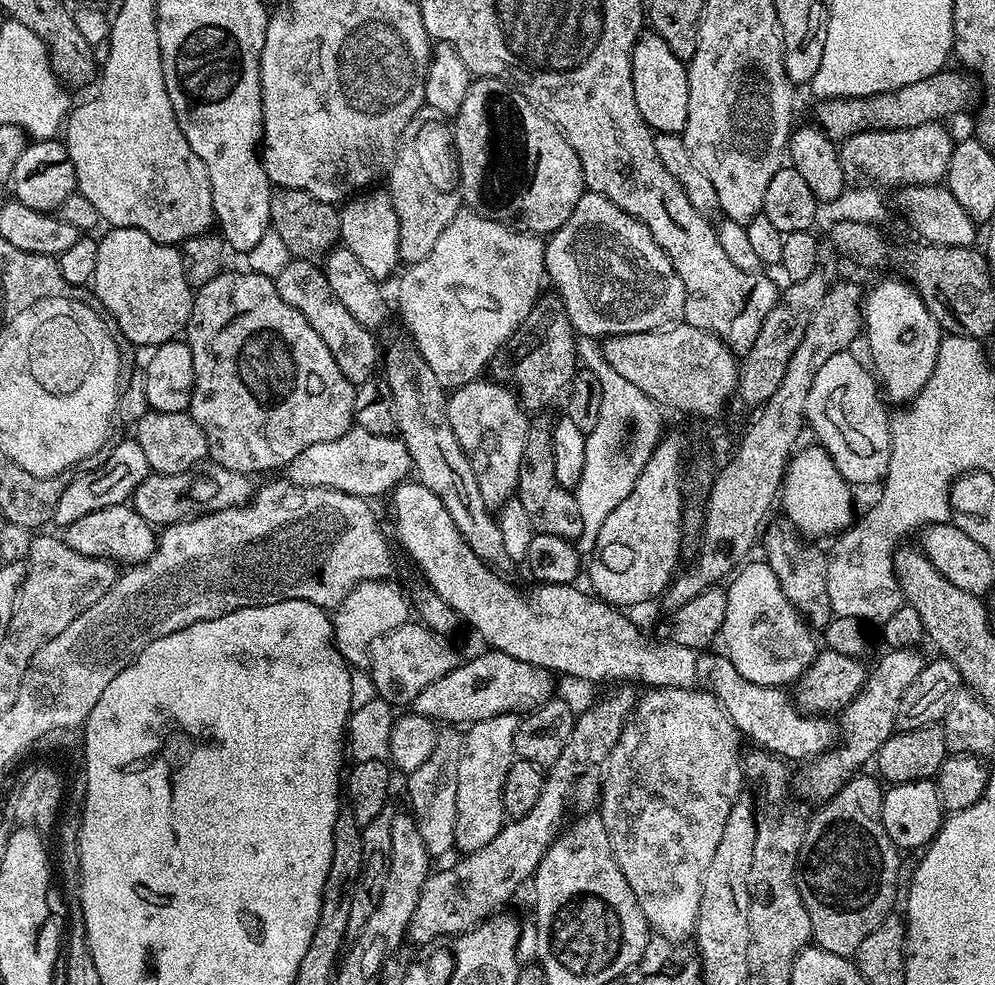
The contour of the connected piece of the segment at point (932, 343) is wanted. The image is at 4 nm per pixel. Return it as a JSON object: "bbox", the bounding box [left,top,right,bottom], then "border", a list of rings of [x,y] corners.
{"bbox":[862,279,942,406],"border":[[[907,279],[884,280],[869,296],[867,293],[862,304],[862,336],[863,339],[868,339],[868,352],[872,355],[873,364],[871,367],[874,369],[874,375],[883,395],[889,401],[892,399],[896,406],[911,402],[920,393],[922,386],[926,386],[930,374],[934,374],[934,366],[942,339],[942,329],[930,314],[930,310],[926,310],[922,298]]]}

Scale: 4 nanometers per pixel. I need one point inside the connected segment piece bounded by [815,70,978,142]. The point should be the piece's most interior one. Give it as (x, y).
(942, 94)

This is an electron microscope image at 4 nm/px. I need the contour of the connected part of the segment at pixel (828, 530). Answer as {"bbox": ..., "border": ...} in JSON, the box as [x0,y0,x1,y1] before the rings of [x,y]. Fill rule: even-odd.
{"bbox":[778,448,853,537],"border":[[[802,448],[799,449],[800,456],[793,455],[784,470],[784,483],[778,497],[779,507],[784,507],[783,519],[789,520],[805,537],[835,537],[853,523],[853,489],[842,478],[825,448]]]}

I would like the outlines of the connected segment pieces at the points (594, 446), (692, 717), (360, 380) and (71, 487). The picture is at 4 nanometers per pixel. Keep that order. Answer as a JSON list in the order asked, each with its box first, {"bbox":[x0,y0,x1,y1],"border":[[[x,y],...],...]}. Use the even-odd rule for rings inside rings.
[{"bbox":[573,337,664,556],"border":[[[581,337],[577,341],[577,359],[584,368],[597,375],[598,382],[602,385],[601,413],[594,430],[586,434],[585,465],[582,477],[573,491],[582,519],[582,534],[576,542],[577,551],[582,556],[588,556],[596,548],[598,530],[602,528],[602,523],[610,510],[614,510],[619,502],[629,496],[638,474],[656,448],[664,429],[661,407],[606,361],[604,349],[595,337]],[[622,416],[632,422],[627,448],[622,448]]]},{"bbox":[598,687,746,942],"border":[[[699,687],[694,688],[652,688],[651,690],[639,697],[636,701],[636,707],[632,710],[632,715],[629,716],[627,722],[624,723],[624,729],[622,734],[618,738],[618,742],[614,746],[614,750],[610,750],[608,760],[604,763],[604,782],[600,785],[600,803],[598,805],[598,815],[602,818],[602,822],[606,826],[606,834],[610,834],[610,846],[614,850],[614,858],[618,862],[618,866],[622,870],[622,874],[626,874],[626,882],[630,882],[630,890],[634,890],[634,898],[638,902],[638,906],[644,911],[644,916],[648,919],[649,925],[653,929],[656,928],[661,932],[663,939],[668,942],[676,942],[672,940],[684,940],[693,935],[696,927],[696,920],[700,917],[700,903],[702,902],[702,878],[706,878],[706,869],[710,866],[710,862],[714,859],[714,850],[718,850],[718,842],[722,842],[722,830],[726,827],[726,818],[730,814],[732,809],[732,803],[735,802],[741,795],[742,789],[740,789],[740,783],[745,783],[746,777],[744,775],[744,766],[742,763],[742,737],[740,731],[736,729],[736,726],[732,719],[728,716],[728,712],[720,704],[720,699],[713,696],[711,692],[707,690],[701,690]]]},{"bbox":[275,258,382,385],"border":[[[292,258],[285,269],[275,278],[278,294],[282,294],[282,302],[294,306],[310,326],[314,326],[318,338],[326,342],[326,350],[334,354],[334,362],[338,362],[338,370],[346,374],[348,381],[354,385],[365,384],[367,380],[377,375],[378,365],[382,360],[382,352],[376,348],[373,329],[367,328],[338,298],[334,298],[334,290],[330,290],[330,282],[326,282],[323,271],[315,268],[312,260],[297,260]]]},{"bbox":[54,438,150,529],"border":[[[134,438],[114,444],[111,445],[112,453],[97,468],[68,480],[66,490],[62,490],[62,498],[58,498],[58,510],[54,510],[57,529],[68,528],[70,522],[78,522],[78,518],[94,514],[94,510],[106,510],[106,506],[118,506],[131,501],[134,490],[138,490],[138,486],[150,475],[146,453]]]}]

